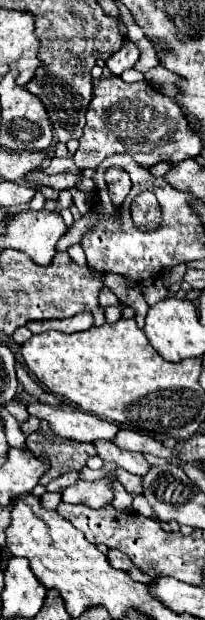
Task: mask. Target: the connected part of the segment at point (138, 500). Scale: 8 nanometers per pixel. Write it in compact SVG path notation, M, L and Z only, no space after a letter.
M135 496L135 498L133 498L133 510L135 510L137 514L145 516L145 518L159 520L159 518L157 518L157 514L153 514L153 510L151 510L149 502L145 502L145 496Z

